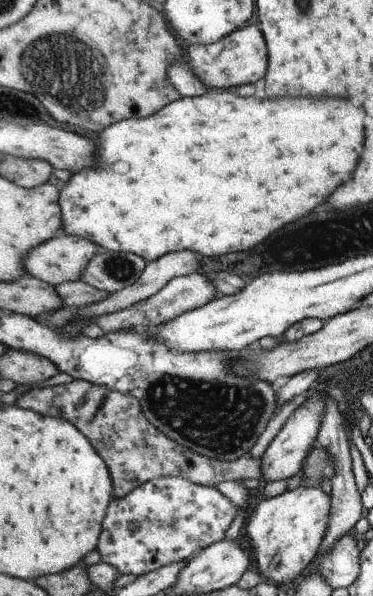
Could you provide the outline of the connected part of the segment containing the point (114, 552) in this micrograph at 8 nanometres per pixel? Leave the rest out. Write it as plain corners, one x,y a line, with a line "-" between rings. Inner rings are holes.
168,476
163,478
154,478
142,485
133,489
129,494
126,494
122,499
113,498
110,505
107,507
107,514
102,522
102,531
97,541
97,549
101,555
101,561
110,565
113,565
121,575
132,574
138,577
139,575
151,572
161,567
166,567
170,564
186,562
192,556
196,555
201,549
208,547
209,545
215,544
220,540
224,540
226,530
230,527
230,523
236,519
238,515
243,513
239,507
231,500
226,497
221,491
212,486
203,486
200,484
192,483
191,481
185,480
178,476

